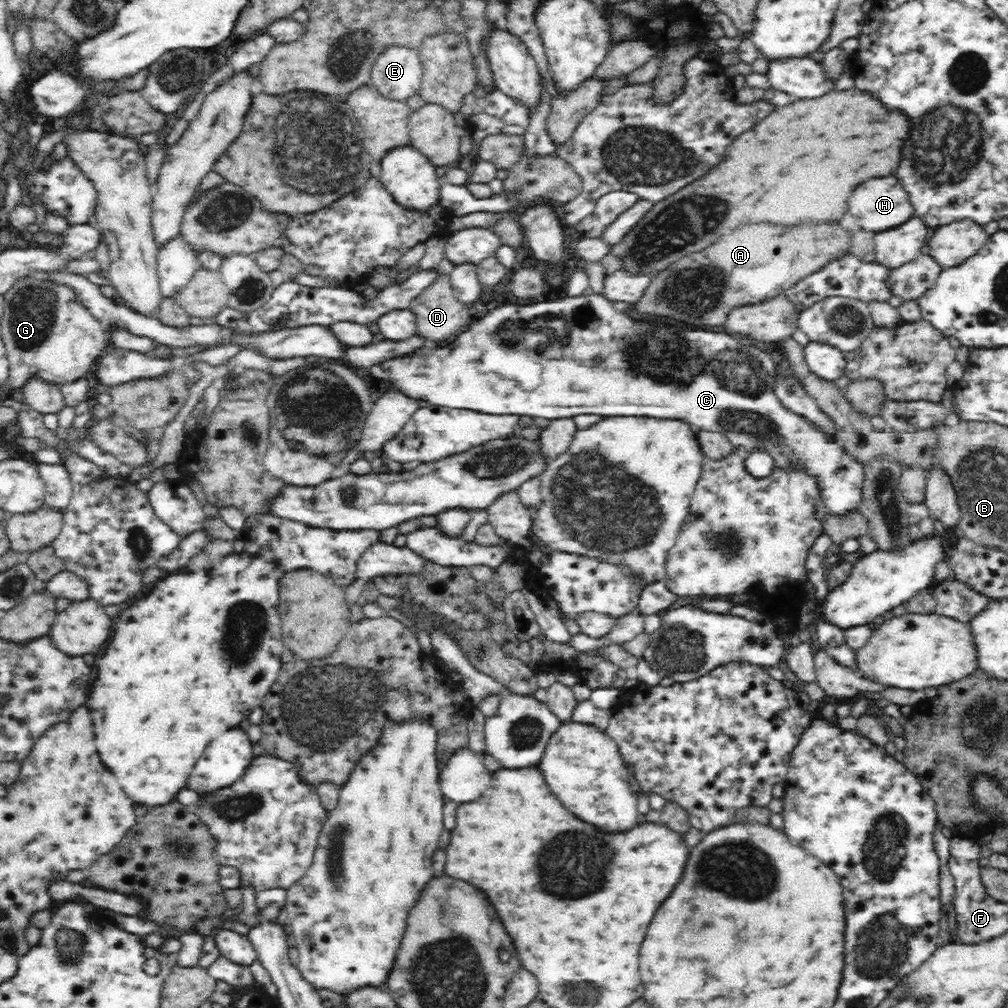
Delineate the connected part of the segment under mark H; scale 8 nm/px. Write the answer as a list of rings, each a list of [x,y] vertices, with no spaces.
[[[892,176],[872,178],[866,180],[862,186],[858,186],[858,190],[854,190],[854,194],[848,200],[848,210],[856,218],[855,222],[862,230],[875,233],[900,226],[902,222],[914,216],[914,210],[906,198],[906,190],[898,182],[898,178]]]

